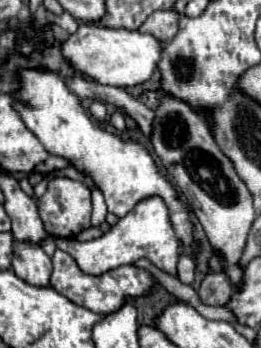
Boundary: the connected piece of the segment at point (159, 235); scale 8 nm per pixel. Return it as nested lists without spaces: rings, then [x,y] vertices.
[[[149,196],[143,198],[127,216],[119,218],[117,224],[111,226],[109,232],[105,232],[101,238],[79,242],[79,240],[57,240],[57,248],[71,254],[79,268],[87,274],[103,274],[105,270],[115,270],[119,266],[135,264],[139,258],[151,260],[157,268],[175,274],[177,270],[177,236],[175,228],[169,220],[169,208],[161,196]]]

